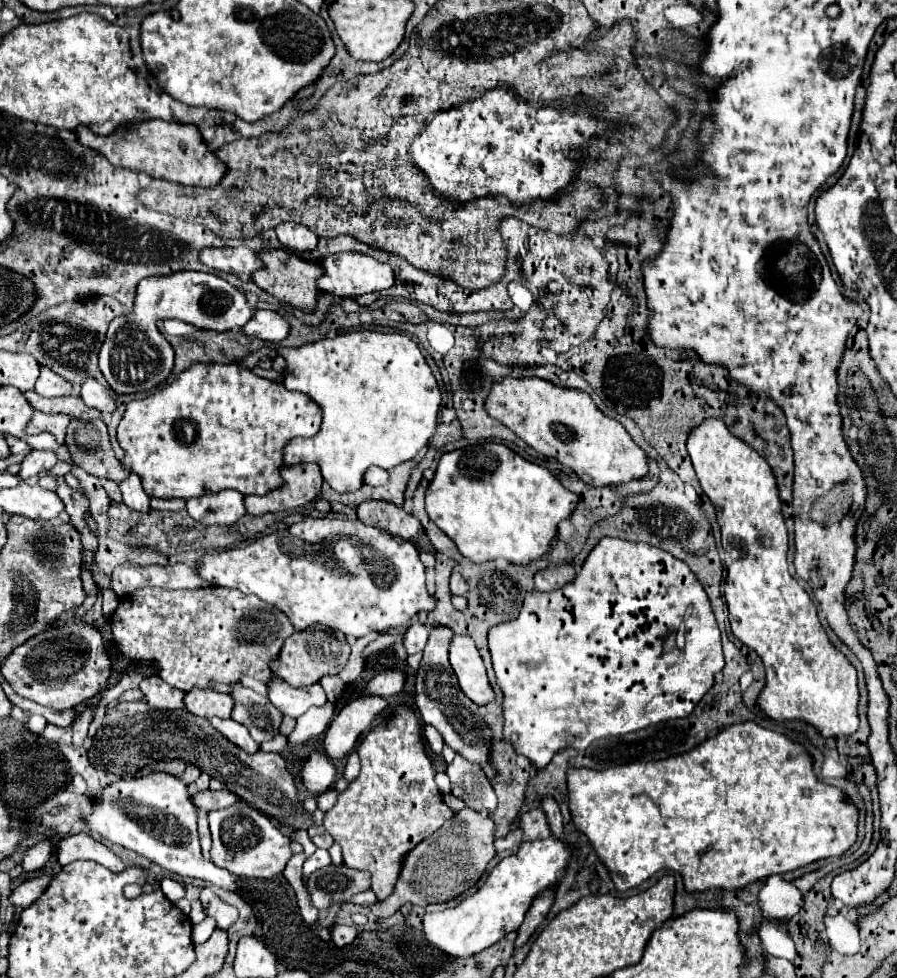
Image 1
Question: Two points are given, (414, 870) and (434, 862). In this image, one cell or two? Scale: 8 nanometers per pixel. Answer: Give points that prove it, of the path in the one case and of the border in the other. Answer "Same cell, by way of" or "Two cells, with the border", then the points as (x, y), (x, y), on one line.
Same cell, by way of (424, 871)

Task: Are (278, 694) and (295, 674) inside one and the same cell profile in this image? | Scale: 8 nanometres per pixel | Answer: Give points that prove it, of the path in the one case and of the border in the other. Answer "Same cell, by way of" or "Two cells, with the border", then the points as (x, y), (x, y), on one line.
Two cells, with the border (272, 676), (280, 677), (281, 679), (284, 679), (284, 682), (290, 683), (293, 687), (296, 688), (311, 686), (313, 683), (319, 682)

